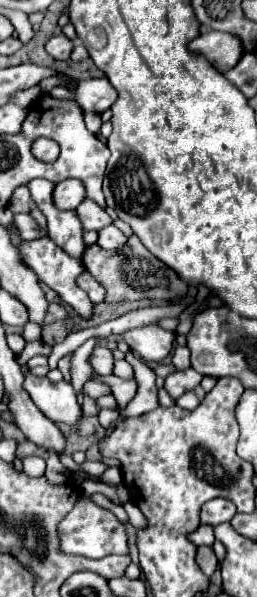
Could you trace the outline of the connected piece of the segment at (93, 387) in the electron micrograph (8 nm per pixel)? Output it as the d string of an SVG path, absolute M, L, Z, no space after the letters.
M88 381L83 386L83 393L88 394L93 399L98 399L100 396L111 394L111 389L104 383Z

